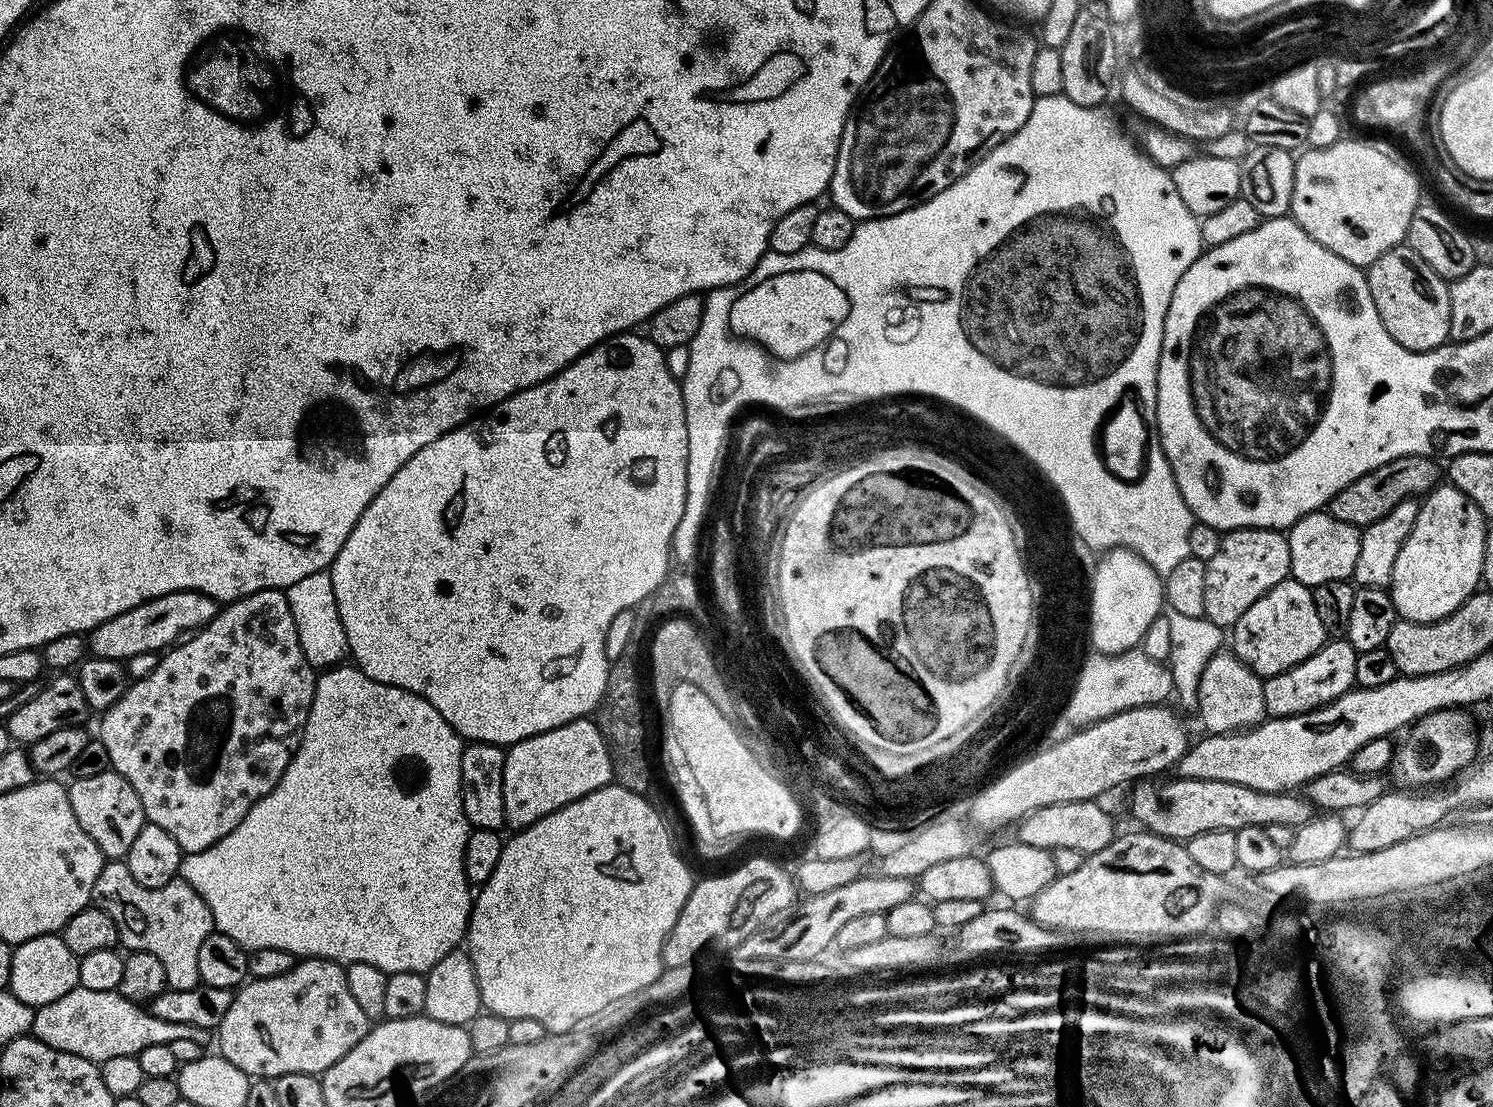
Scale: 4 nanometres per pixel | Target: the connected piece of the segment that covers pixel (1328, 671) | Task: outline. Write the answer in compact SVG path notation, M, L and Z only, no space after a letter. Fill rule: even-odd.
M1332 638L1317 652L1310 654L1306 662L1298 662L1298 666L1290 666L1290 670L1282 670L1282 674L1267 677L1262 686L1265 713L1272 718L1306 714L1352 691L1356 682L1354 678L1356 654L1356 647L1347 638Z

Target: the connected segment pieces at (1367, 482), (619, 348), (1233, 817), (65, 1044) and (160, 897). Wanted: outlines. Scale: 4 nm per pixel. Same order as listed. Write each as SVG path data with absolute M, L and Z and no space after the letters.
M1403 456L1394 458L1366 474L1362 478L1354 478L1350 486L1342 486L1338 494L1334 494L1326 505L1326 511L1338 522L1346 522L1363 530L1368 524L1378 522L1378 518L1386 518L1394 506L1403 500L1423 497L1437 487L1442 480L1442 468L1430 456Z
M629 330L621 335L612 336L601 344L595 344L590 351L583 352L574 363L566 365L550 379L516 392L500 404L495 404L483 414L469 420L468 423L442 434L442 438L434 438L430 446L422 446L422 450L418 450L418 454L414 454L414 458L410 458L410 462L406 462L406 466L402 466L402 470L398 470L398 474L394 474L394 478L390 478L386 486L382 486L382 490L372 499L370 506L362 510L362 518L358 518L354 530L350 530L350 538L342 542L342 550L338 550L338 554L332 560L330 571L334 582L334 602L338 602L338 618L342 618L342 630L346 630L346 642L351 659L356 659L353 660L355 667L363 670L374 682L382 682L386 686L398 686L402 690L410 690L426 698L426 702L430 702L430 706L434 706L434 710L438 710L438 714L442 714L442 718L446 718L448 725L465 741L511 746L534 734L554 730L558 726L570 723L571 720L579 720L595 713L600 707L600 700L604 696L608 681L610 661L604 655L604 643L606 630L610 630L610 621L616 615L622 614L622 610L635 609L636 604L642 603L663 582L664 575L668 572L668 560L670 564L670 557L673 555L672 539L686 506L688 439L686 438L684 390L681 381L673 378L670 370L666 370L664 349L659 348L653 340L649 340L647 335L635 336L636 334L635 331Z
M1183 778L1161 779L1159 782L1140 782L1132 789L1132 816L1141 829L1165 836L1167 840L1187 842L1198 834L1206 834L1210 830L1230 830L1236 833L1246 826L1290 826L1300 828L1309 824L1314 815L1314 809L1307 799L1296 797L1295 791L1263 792L1250 786L1238 786L1238 782L1210 782L1209 780L1186 780Z
M78 986L70 990L70 994L62 994L58 1002L36 1009L31 1035L46 1042L46 1046L54 1046L54 1050L78 1054L78 1058L93 1062L118 1058L122 1054L139 1056L146 1046L171 1045L178 1042L178 1038L207 1045L209 1029L182 1026L179 1022L162 1022L162 1018L153 1015L150 1010L144 1009L143 1012L140 1008L143 1007L137 1001L126 999L119 990L86 990Z
M123 859L108 860L98 882L94 882L92 898L95 907L106 910L118 926L120 944L128 952L154 954L166 970L168 988L171 990L194 990L201 987L198 974L198 949L214 931L210 906L202 902L202 894L179 878L166 886L151 888L134 882L127 863Z

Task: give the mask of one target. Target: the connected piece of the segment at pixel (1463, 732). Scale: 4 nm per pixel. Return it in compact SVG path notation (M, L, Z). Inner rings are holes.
M1443 708L1441 712L1432 712L1424 716L1407 729L1404 741L1396 744L1396 752L1392 755L1390 773L1404 790L1424 790L1429 786L1440 786L1460 775L1477 759L1476 736L1472 733L1472 720L1467 711L1458 708Z

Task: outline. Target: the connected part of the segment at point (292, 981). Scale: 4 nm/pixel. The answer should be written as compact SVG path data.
M300 958L296 965L286 970L286 974L278 974L278 978L249 979L235 989L230 1010L226 1010L226 1018L222 1018L220 1023L219 1055L238 1066L238 1070L250 1078L275 1078L282 1074L316 1076L328 1068L337 1067L352 1055L354 1046L362 1042L370 1027L366 1014L362 1014L358 1002L350 995L344 970L345 965L334 960Z

